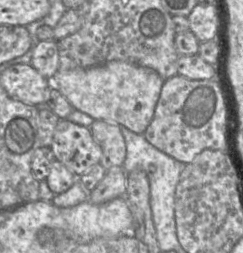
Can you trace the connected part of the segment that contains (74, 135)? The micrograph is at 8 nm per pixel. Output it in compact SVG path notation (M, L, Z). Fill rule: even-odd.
M60 119L50 148L55 159L61 162L77 177L98 164L101 147L89 127Z

